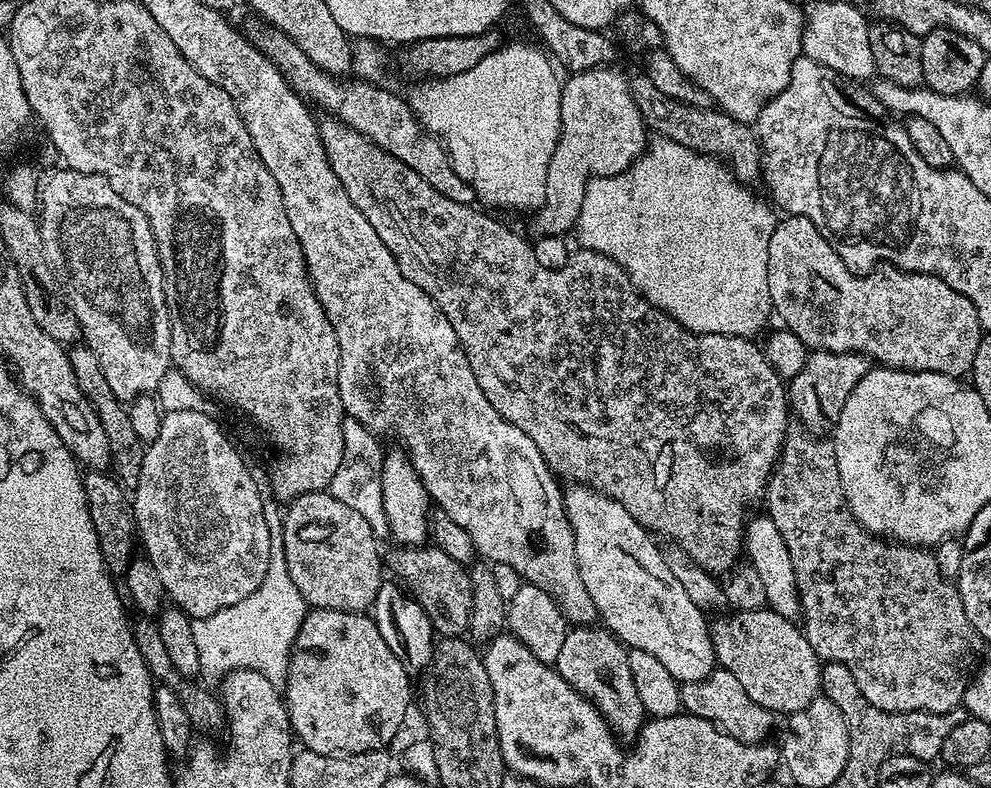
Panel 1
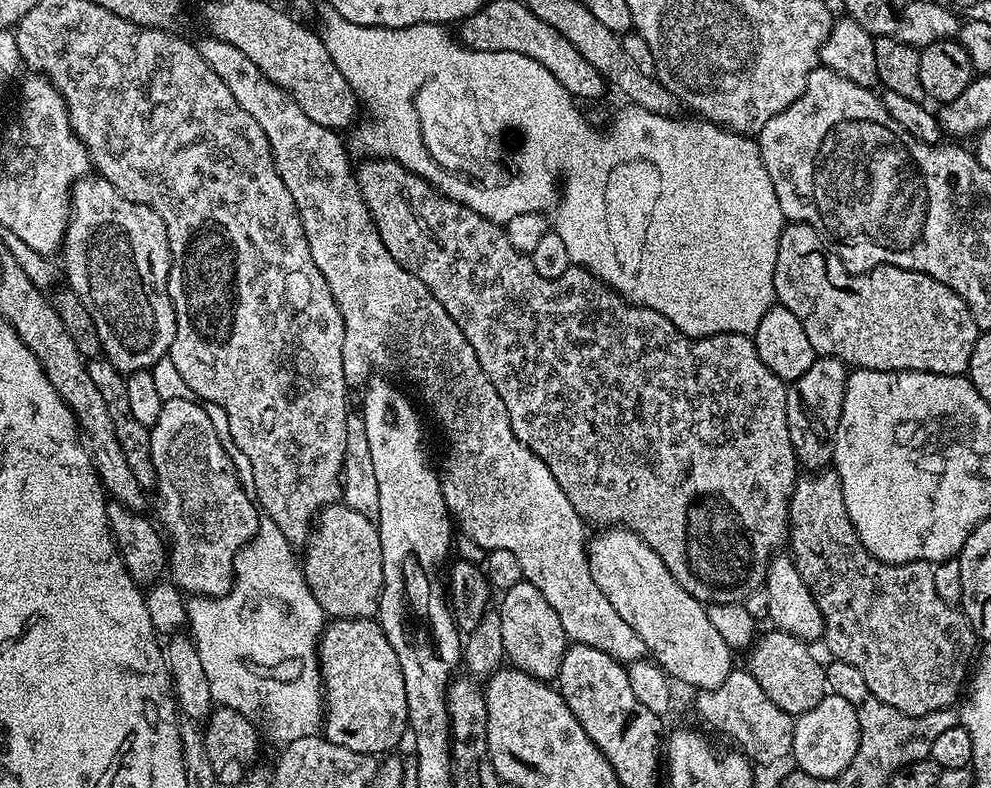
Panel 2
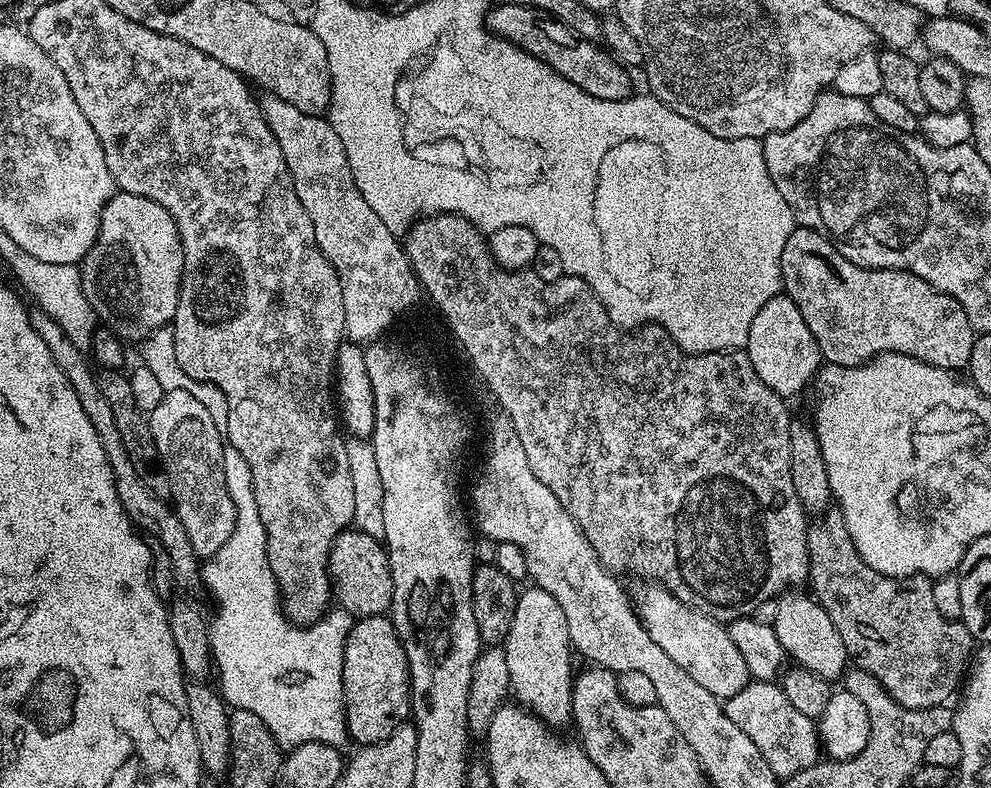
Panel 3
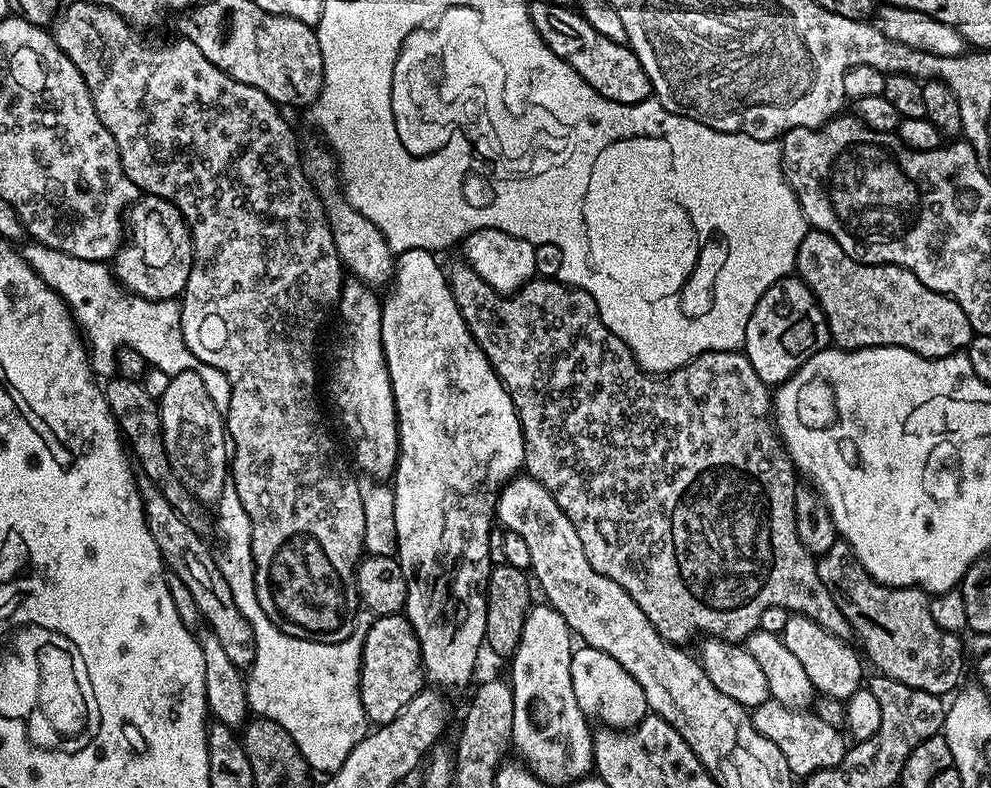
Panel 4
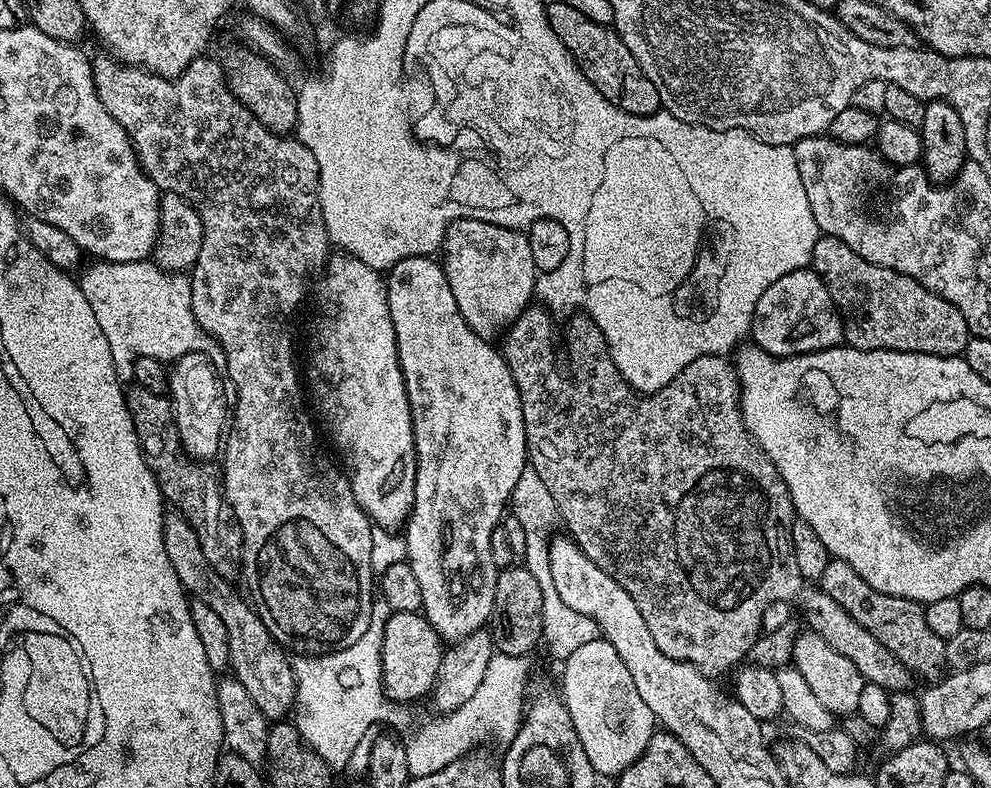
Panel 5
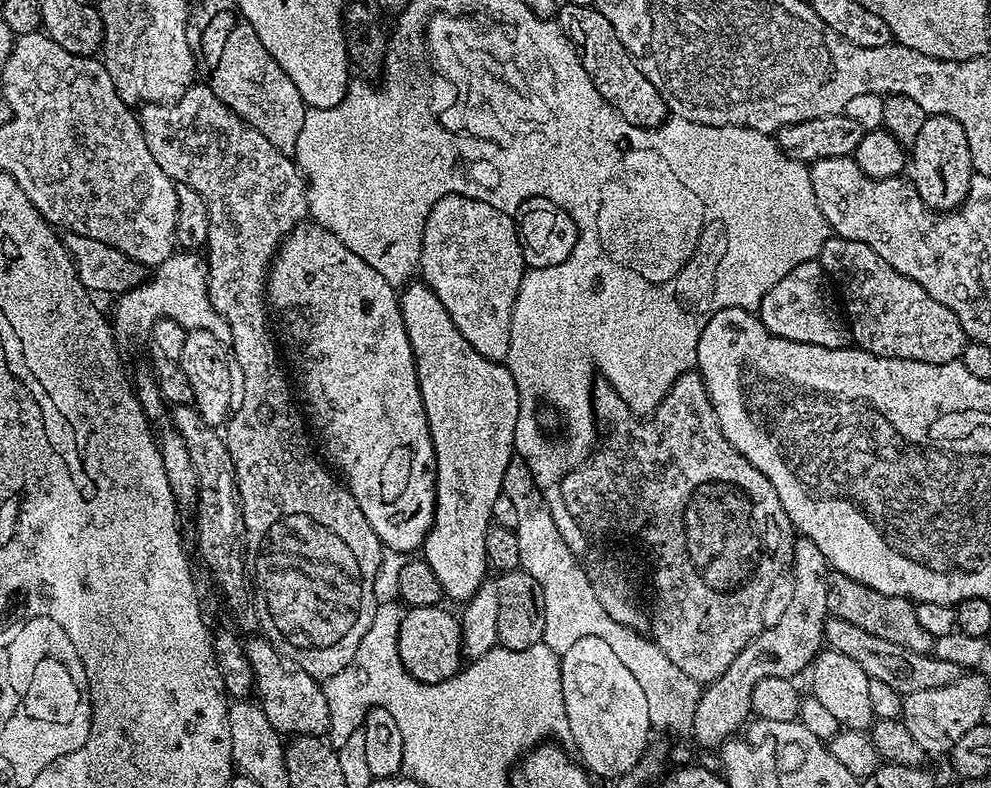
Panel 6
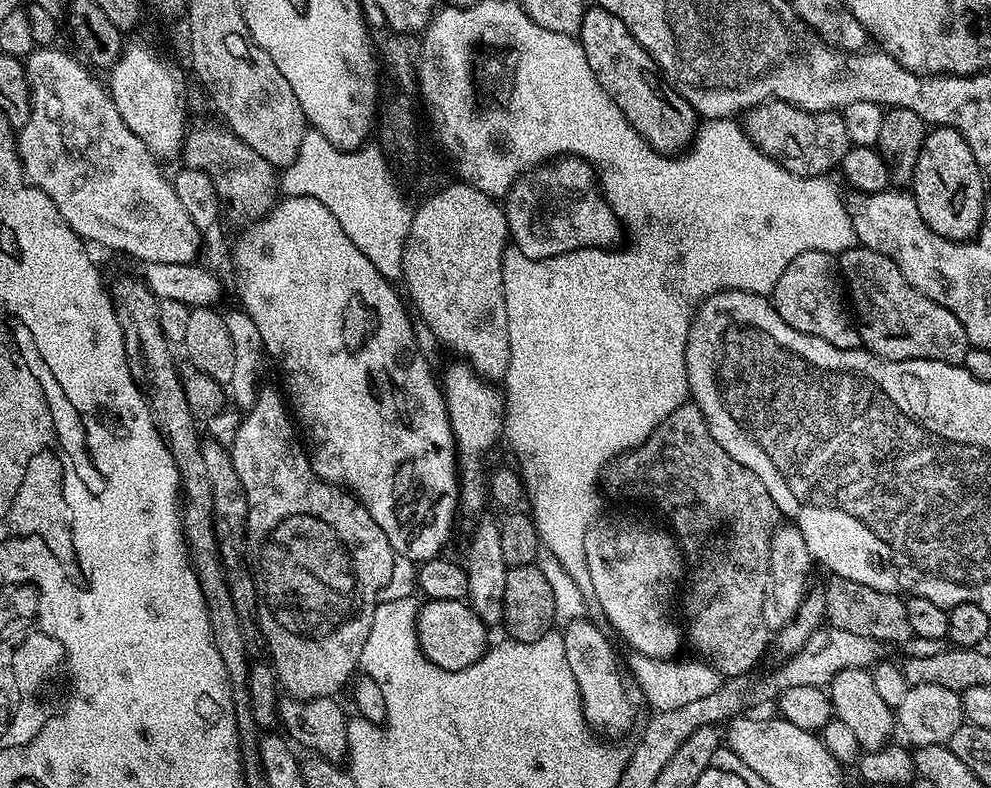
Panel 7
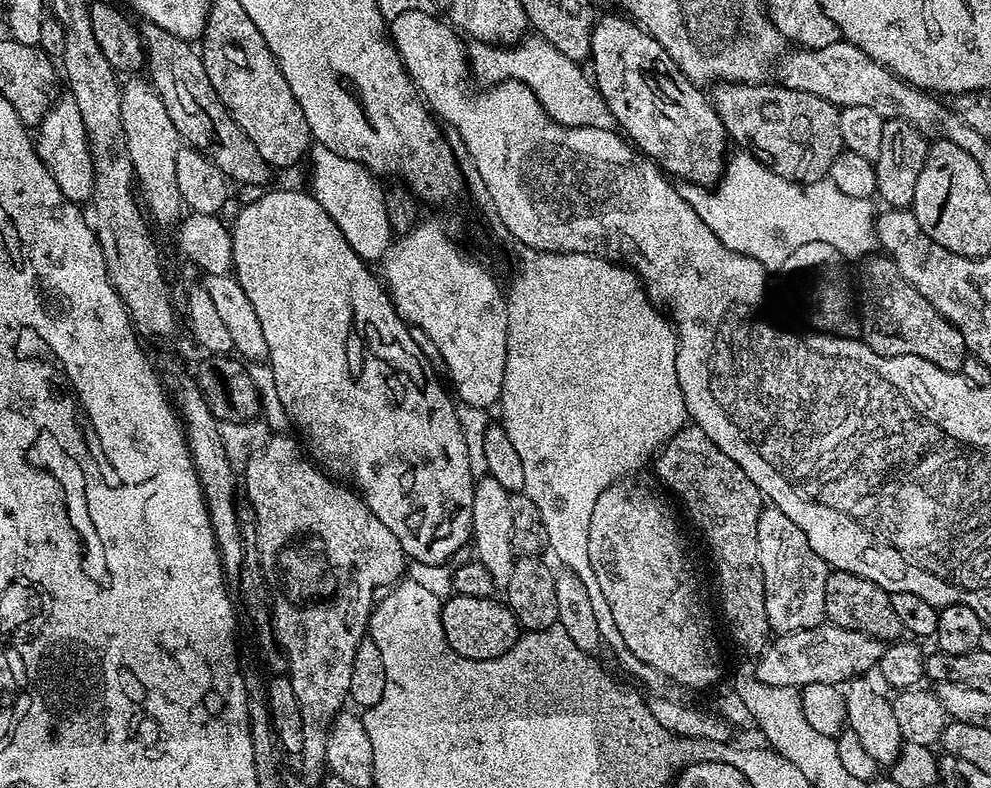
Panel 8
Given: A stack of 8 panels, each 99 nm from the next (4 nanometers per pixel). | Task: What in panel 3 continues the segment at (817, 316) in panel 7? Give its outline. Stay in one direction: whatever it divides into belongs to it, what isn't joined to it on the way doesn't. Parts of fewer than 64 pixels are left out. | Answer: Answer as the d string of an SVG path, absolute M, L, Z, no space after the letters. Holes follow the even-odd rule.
M787 294L770 298L770 302L754 314L746 351L758 378L762 378L774 394L785 398L798 395L807 384L809 387L822 367L818 342L814 342L814 334L810 334L810 326L806 326L802 310L798 310Z

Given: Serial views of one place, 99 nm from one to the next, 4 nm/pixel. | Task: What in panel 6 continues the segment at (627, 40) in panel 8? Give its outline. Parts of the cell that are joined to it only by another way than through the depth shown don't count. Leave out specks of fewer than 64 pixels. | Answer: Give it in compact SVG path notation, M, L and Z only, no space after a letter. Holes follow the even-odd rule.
M571 2L561 3L558 12L559 23L579 52L582 66L586 74L590 74L598 94L602 94L602 98L606 98L606 102L610 102L610 106L614 106L614 110L618 110L618 114L626 118L626 122L639 128L657 128L669 119L668 103L664 101L654 82L650 82L650 78L642 74L626 46L622 46L606 14L602 14L595 6L574 6Z

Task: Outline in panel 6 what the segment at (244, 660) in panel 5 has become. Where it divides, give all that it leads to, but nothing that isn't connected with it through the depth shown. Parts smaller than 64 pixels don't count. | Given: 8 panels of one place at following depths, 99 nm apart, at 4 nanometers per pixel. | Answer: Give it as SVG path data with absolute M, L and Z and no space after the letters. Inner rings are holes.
M256 634L245 639L243 646L254 670L255 699L270 721L270 726L288 738L300 735L324 736L330 726L330 706L326 702L321 681L289 664L263 635Z

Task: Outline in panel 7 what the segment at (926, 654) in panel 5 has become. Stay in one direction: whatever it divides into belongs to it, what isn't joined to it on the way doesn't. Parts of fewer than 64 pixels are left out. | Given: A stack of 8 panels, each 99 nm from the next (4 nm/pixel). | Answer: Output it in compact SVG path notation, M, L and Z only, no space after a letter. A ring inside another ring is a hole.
M832 576L829 581L823 589L826 594L826 620L831 627L847 630L849 634L862 634L862 638L874 638L886 646L902 646L912 639L906 606L897 593L874 590L874 586L862 586L862 582L850 582L850 578L841 576Z

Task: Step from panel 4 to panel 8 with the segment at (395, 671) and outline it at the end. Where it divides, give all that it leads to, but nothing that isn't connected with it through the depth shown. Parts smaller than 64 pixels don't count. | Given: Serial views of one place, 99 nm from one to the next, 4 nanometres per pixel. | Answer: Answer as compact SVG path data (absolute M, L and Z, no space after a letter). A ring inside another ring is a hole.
M452 594L452 597L443 601L441 610L442 629L445 631L446 642L452 647L462 658L472 660L490 660L496 659L502 654L506 654L512 650L517 640L522 635L522 629L518 621L514 618L514 614L508 608L507 603L496 601L496 598L470 598L469 596L461 596Z

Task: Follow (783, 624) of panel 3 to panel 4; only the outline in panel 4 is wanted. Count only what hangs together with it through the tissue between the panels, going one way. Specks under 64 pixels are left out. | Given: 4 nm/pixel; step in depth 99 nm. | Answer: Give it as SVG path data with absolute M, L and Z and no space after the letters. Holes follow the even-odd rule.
M789 615L782 639L786 650L792 651L800 665L806 669L806 675L819 695L846 702L862 686L865 665L861 653L855 647L852 649L848 640L840 640L834 634L822 630L818 622L805 616Z

